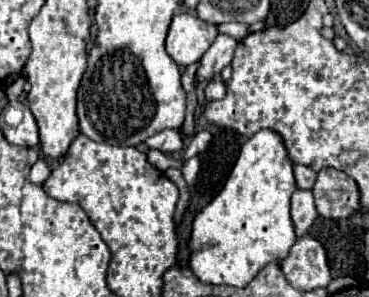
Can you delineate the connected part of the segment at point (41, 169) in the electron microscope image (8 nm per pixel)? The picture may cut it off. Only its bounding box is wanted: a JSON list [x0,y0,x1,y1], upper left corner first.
[26,160,50,184]

